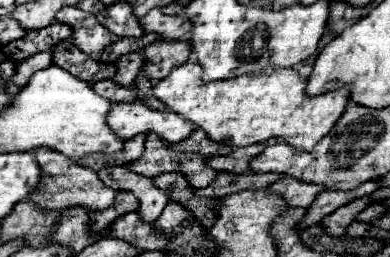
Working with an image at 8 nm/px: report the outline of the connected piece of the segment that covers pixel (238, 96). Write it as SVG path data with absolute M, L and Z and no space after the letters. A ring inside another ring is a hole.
M196 62L178 66L164 80L154 84L152 96L162 100L170 112L184 116L202 128L214 142L236 148L266 142L270 138L282 138L294 150L310 152L316 142L332 130L348 104L348 88L314 98L306 96L306 80L302 80L292 68L274 70L270 74L246 74L208 84L200 80L200 70L202 68Z

